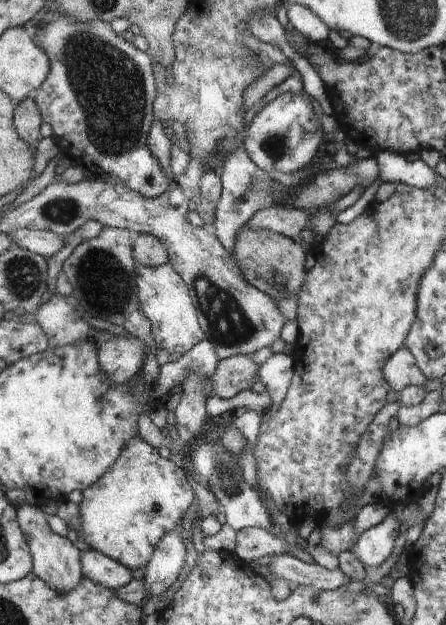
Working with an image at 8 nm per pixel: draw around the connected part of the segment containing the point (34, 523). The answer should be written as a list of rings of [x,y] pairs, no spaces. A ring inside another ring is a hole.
[[[29,499],[19,507],[19,524],[23,524],[23,532],[27,532],[30,540],[30,547],[34,554],[34,572],[42,581],[46,581],[52,589],[58,593],[68,593],[74,591],[83,578],[82,566],[80,563],[79,544],[75,544],[75,540],[69,540],[62,537],[59,532],[55,532],[55,528],[50,528],[47,523],[48,515],[45,514],[40,504]]]

